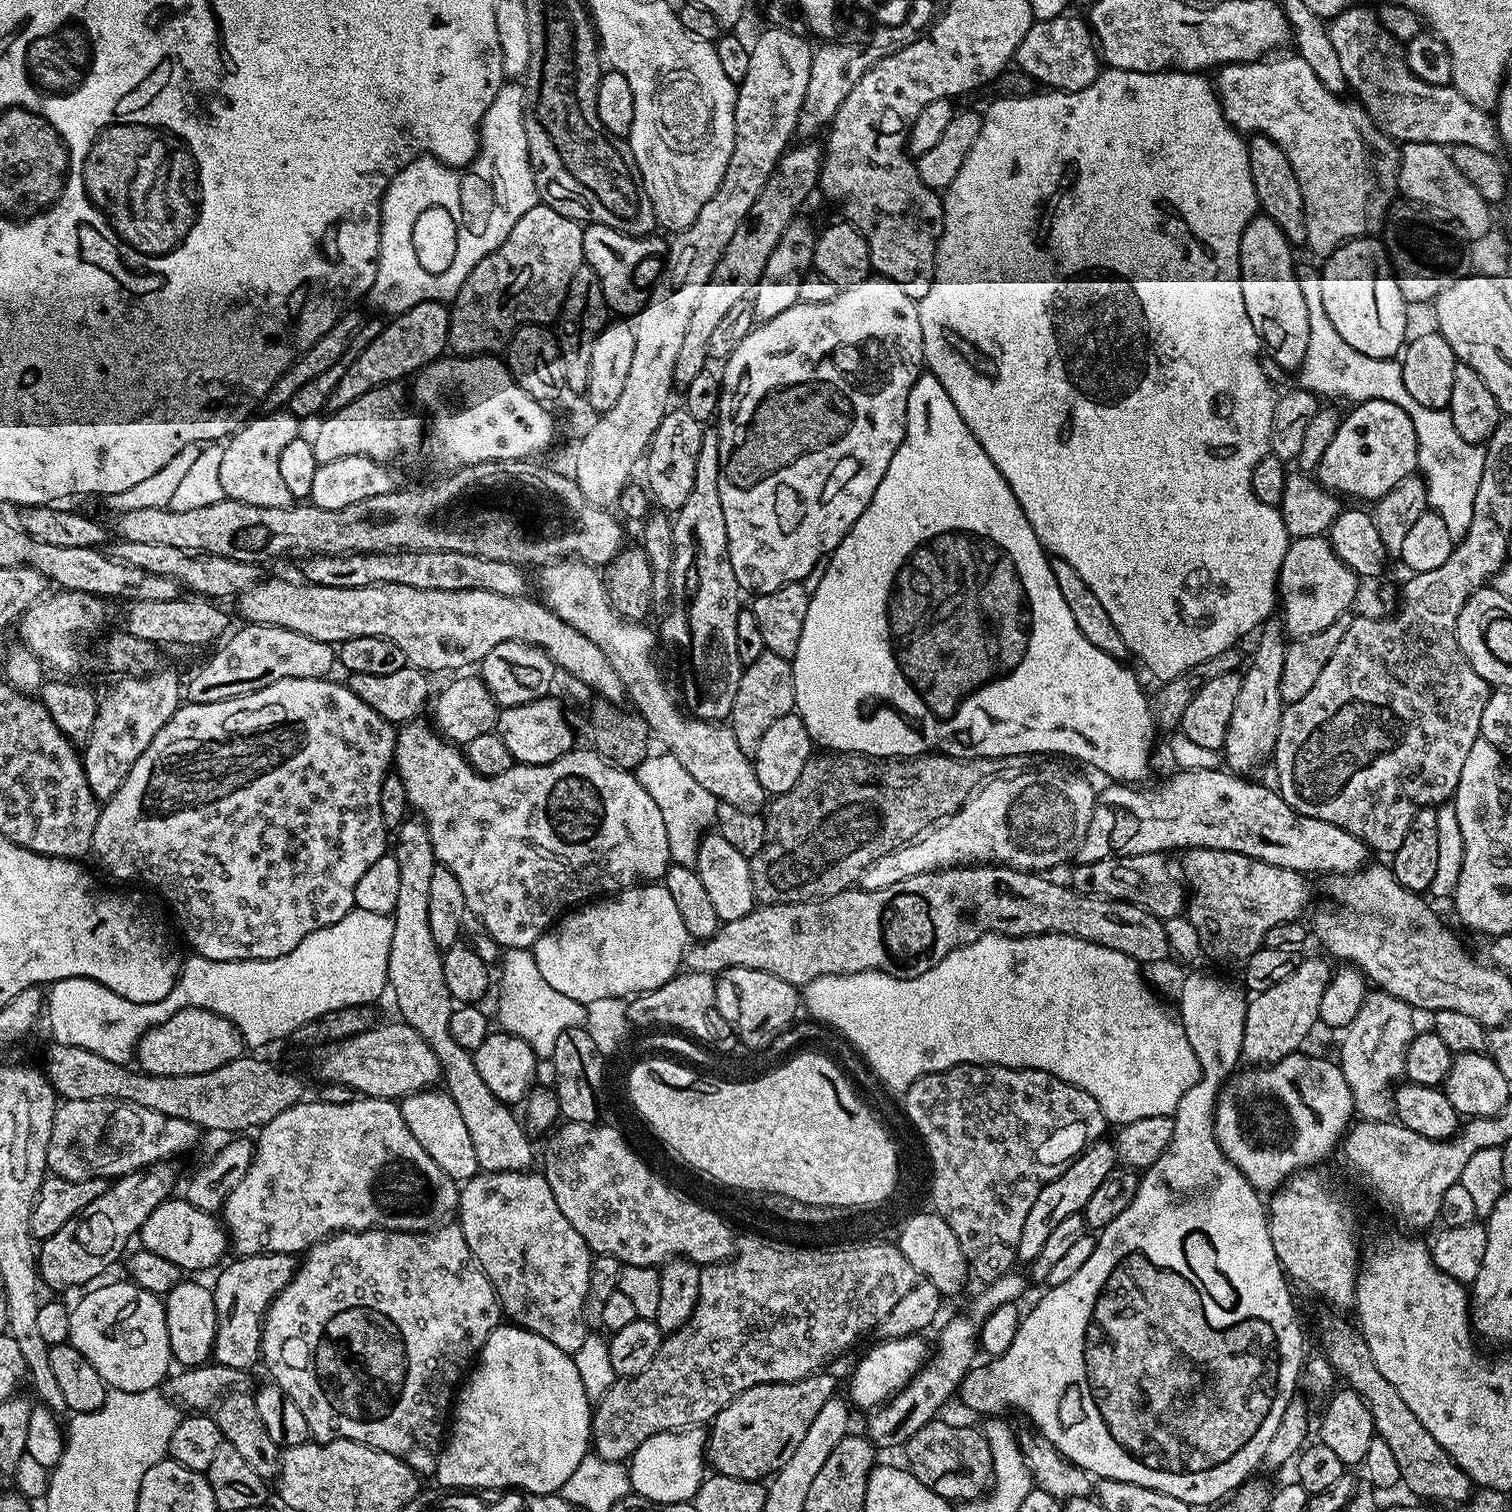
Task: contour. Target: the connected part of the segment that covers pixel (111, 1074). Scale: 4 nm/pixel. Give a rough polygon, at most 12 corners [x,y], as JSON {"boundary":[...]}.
{"boundary":[[55,1042],[61,1101],[125,1100],[200,1130],[244,1134],[306,1096],[252,1054],[151,1076]]}

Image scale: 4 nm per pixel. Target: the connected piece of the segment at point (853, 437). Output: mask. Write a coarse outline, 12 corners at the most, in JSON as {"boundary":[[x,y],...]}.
{"boundary":[[869,278],[723,361],[741,593],[807,581],[870,506],[924,367]]}

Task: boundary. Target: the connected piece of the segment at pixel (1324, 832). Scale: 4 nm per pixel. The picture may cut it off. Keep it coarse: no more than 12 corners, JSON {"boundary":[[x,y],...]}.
{"boundary":[[1223,767],[1100,788],[1075,859],[1213,848],[1311,874],[1370,849]]}

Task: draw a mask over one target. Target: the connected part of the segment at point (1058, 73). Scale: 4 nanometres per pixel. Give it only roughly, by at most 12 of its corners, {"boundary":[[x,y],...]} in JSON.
{"boundary":[[1061,14],[1036,20],[1014,64],[1049,89],[1100,77],[1091,27]]}

